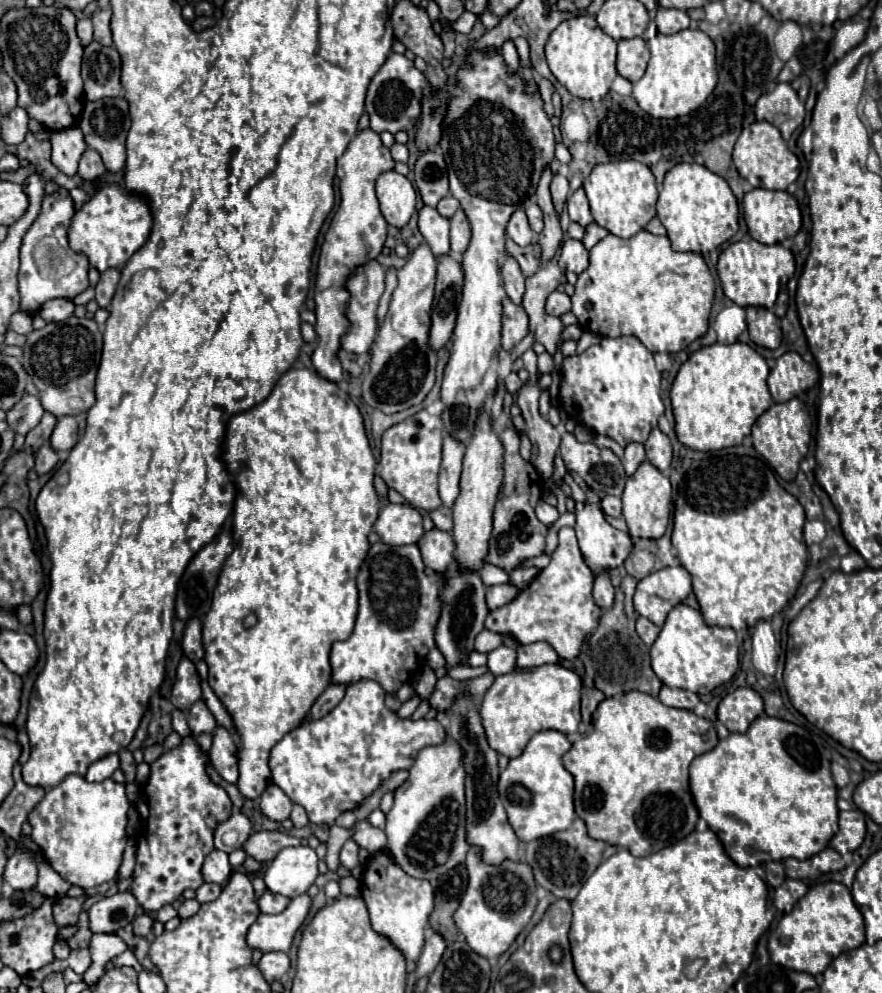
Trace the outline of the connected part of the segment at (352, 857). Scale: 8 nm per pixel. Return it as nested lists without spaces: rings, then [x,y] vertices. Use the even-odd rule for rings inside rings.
[[[349,838],[345,844],[343,844],[343,848],[341,848],[341,854],[339,854],[339,860],[341,860],[341,864],[347,868],[347,870],[353,870],[357,864],[359,864],[359,858],[357,858],[357,850],[359,850],[359,846]]]

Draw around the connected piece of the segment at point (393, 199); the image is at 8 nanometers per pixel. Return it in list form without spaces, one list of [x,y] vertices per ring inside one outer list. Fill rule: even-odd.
[[[389,170],[379,174],[375,188],[385,220],[395,228],[405,226],[415,212],[415,188],[411,182],[395,170]]]

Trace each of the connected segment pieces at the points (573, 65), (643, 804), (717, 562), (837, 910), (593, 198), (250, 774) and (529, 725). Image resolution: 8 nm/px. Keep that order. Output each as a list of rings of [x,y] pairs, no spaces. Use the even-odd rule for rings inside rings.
[[[579,14],[571,20],[561,22],[549,36],[545,44],[545,56],[551,72],[555,78],[577,98],[585,100],[601,100],[609,88],[611,82],[617,78],[615,70],[615,52],[617,42],[607,36],[593,16]]]
[[[631,690],[623,696],[613,696],[613,698],[605,698],[597,710],[593,712],[593,718],[591,718],[591,732],[583,734],[581,740],[573,742],[571,750],[563,756],[563,764],[565,768],[573,774],[575,778],[575,812],[579,818],[585,820],[587,824],[587,830],[589,830],[589,836],[595,838],[595,840],[603,840],[607,844],[613,844],[613,846],[619,846],[619,848],[627,848],[633,856],[649,856],[653,852],[659,852],[661,848],[667,848],[667,846],[673,846],[677,842],[681,842],[687,834],[693,832],[695,824],[697,824],[697,808],[693,806],[693,796],[689,792],[689,764],[695,756],[699,754],[705,754],[709,750],[713,750],[719,742],[717,738],[717,732],[713,728],[713,724],[697,714],[693,714],[691,710],[679,710],[679,708],[669,708],[665,704],[661,704],[657,698],[649,696],[649,694],[643,694],[643,692],[637,692],[637,690]]]
[[[739,444],[709,452],[705,458],[691,462],[675,500],[673,548],[677,550],[681,566],[693,576],[693,592],[709,626],[729,626],[733,630],[751,628],[757,620],[769,620],[789,604],[797,594],[807,566],[803,524],[803,506],[781,488],[775,472],[755,448]]]
[[[825,882],[811,886],[809,892],[793,906],[793,910],[781,918],[769,936],[769,954],[779,966],[817,976],[825,972],[837,954],[853,950],[863,942],[865,924],[849,888],[839,882]]]
[[[637,160],[597,164],[591,170],[591,174],[585,178],[583,188],[587,192],[595,222],[619,238],[631,238],[633,234],[643,230],[645,224],[657,214],[655,212],[657,186],[653,172]]]
[[[289,370],[281,376],[281,380],[275,384],[273,392],[269,394],[267,400],[263,400],[261,404],[235,414],[229,424],[227,424],[227,434],[225,434],[225,442],[223,442],[223,460],[225,467],[229,472],[233,484],[237,486],[237,496],[235,498],[235,510],[233,510],[233,520],[231,520],[231,528],[233,528],[233,538],[235,538],[235,548],[233,554],[225,560],[225,566],[221,570],[217,588],[213,592],[213,602],[211,602],[211,610],[207,612],[207,616],[203,618],[203,648],[205,648],[205,662],[209,666],[209,684],[215,690],[215,694],[219,696],[221,704],[225,706],[225,710],[231,714],[233,718],[233,726],[239,734],[239,748],[237,748],[237,764],[239,764],[239,780],[237,780],[237,788],[245,798],[257,800],[263,792],[265,786],[269,786],[271,782],[271,774],[269,774],[269,752],[271,748],[285,736],[289,734],[293,728],[301,726],[313,706],[313,702],[319,698],[319,694],[329,686],[331,682],[331,664],[329,664],[329,652],[331,652],[331,644],[337,640],[345,640],[349,638],[349,634],[353,632],[353,624],[357,618],[357,586],[355,586],[355,578],[357,572],[367,556],[369,550],[369,542],[367,542],[367,534],[371,532],[377,514],[379,514],[379,496],[375,492],[373,486],[373,474],[375,474],[375,458],[369,446],[369,440],[365,436],[365,428],[363,428],[363,418],[359,408],[349,400],[349,396],[339,396],[339,386],[319,378],[313,370]],[[255,614],[257,624],[251,628],[243,626],[243,620]]]
[[[545,664],[529,670],[517,668],[509,674],[497,676],[481,706],[481,718],[489,746],[507,758],[517,758],[535,732],[577,732],[581,722],[582,687],[580,676],[559,664]]]

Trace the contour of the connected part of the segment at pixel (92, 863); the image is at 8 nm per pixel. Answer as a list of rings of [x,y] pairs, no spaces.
[[[67,776],[59,786],[49,790],[37,808],[29,814],[33,826],[33,840],[41,846],[45,858],[69,884],[93,888],[103,882],[111,882],[121,866],[121,856],[127,846],[127,812],[131,804],[125,796],[125,784],[117,784],[111,778],[103,782],[87,782],[83,776]]]

